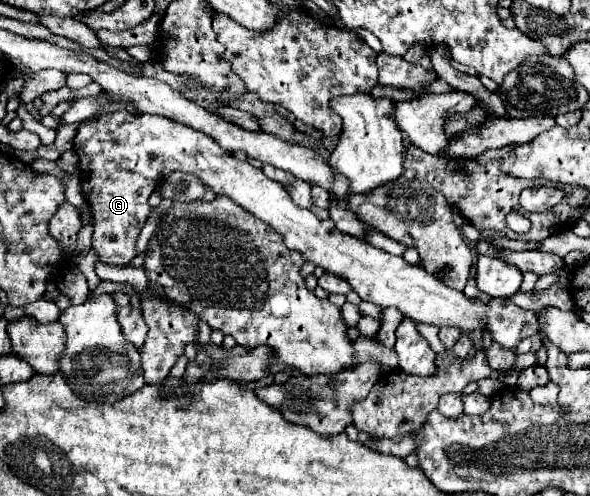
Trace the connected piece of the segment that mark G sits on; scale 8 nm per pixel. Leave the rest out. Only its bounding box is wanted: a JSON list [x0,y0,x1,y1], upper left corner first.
[75,110,539,348]

